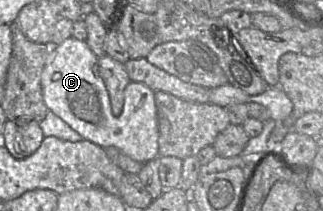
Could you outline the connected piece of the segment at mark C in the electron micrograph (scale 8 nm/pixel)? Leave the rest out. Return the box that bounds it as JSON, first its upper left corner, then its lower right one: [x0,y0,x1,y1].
[42,37,159,163]

